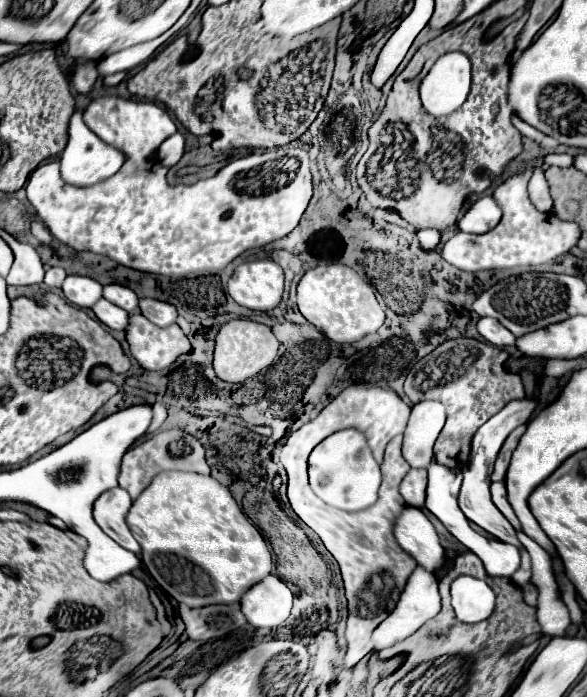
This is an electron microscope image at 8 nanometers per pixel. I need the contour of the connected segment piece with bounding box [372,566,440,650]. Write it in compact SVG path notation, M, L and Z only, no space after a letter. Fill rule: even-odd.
M417 566L412 576L408 578L408 584L394 608L394 612L378 626L378 630L374 630L372 642L374 642L374 650L382 650L388 646L394 646L396 642L406 640L408 636L412 636L420 626L424 626L430 618L434 618L440 612L440 594L439 580L434 573L426 571L421 566Z

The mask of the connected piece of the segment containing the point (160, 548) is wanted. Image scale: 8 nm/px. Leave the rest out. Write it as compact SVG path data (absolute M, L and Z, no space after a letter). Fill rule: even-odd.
M160 472L126 516L142 548L142 562L156 584L190 608L232 604L272 572L272 554L258 528L244 516L230 490L212 476Z

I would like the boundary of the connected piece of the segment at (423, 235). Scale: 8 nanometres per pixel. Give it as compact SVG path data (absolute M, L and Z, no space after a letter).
M418 230L418 240L420 240L422 248L436 248L436 244L440 242L440 232L436 232L436 230Z

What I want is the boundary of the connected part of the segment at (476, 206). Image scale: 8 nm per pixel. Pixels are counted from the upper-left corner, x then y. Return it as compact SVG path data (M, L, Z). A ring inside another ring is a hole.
M480 196L462 216L458 228L470 234L484 234L492 230L500 222L500 218L502 218L502 208L494 200L494 196Z

